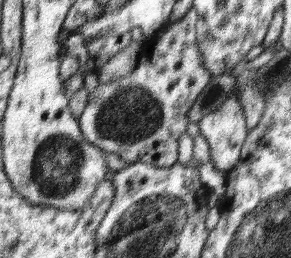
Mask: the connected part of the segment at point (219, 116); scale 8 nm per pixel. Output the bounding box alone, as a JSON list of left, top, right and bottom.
[198,94,248,171]

